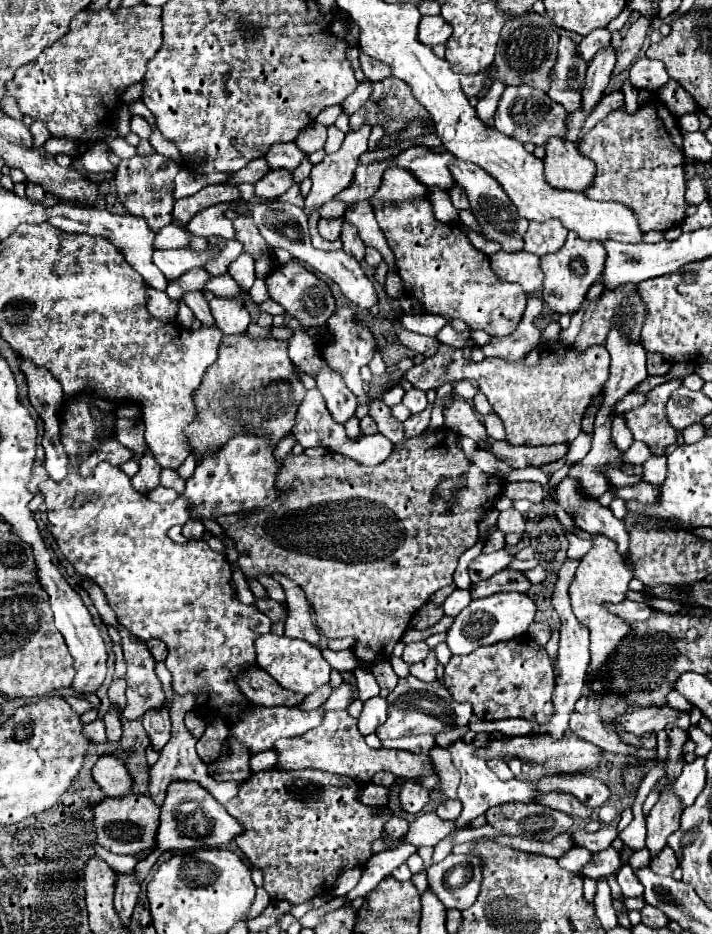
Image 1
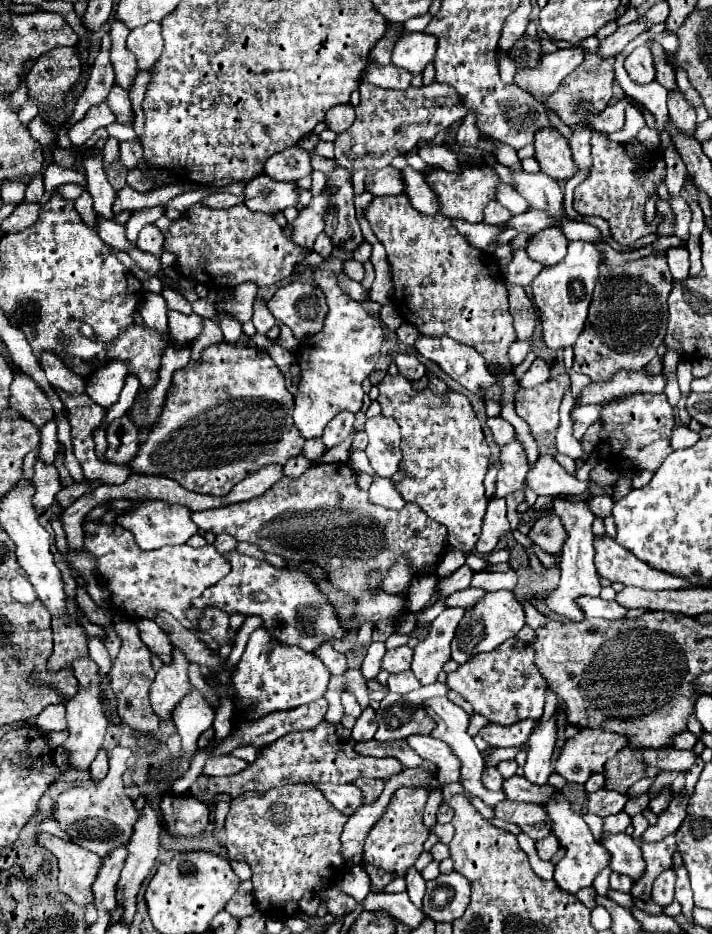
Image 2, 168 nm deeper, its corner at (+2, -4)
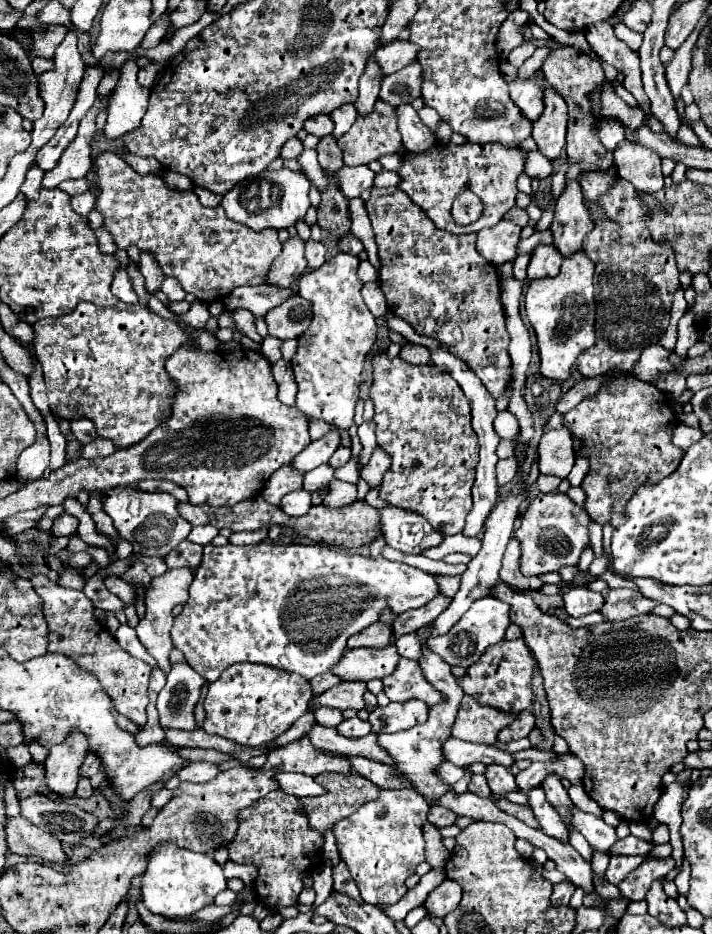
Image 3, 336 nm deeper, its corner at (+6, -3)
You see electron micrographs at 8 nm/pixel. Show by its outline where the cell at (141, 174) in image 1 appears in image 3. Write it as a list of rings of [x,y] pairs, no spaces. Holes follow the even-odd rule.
[[[146,251],[140,253],[140,273],[146,279],[148,293],[160,291],[160,285],[164,281],[164,273],[162,273],[160,265],[154,261],[154,255],[152,253],[146,253]]]

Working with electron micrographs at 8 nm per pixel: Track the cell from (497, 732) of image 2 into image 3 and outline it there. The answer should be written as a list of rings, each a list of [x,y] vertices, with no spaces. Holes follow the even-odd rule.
[[[524,711],[520,713],[508,727],[504,727],[498,735],[498,741],[502,743],[510,743],[522,737],[528,737],[528,733],[534,729],[534,713],[532,711]]]

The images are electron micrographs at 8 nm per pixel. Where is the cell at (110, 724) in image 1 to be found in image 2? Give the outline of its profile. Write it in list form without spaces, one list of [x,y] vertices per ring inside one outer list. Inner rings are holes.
[[[102,748],[102,752],[94,758],[94,762],[90,766],[90,772],[96,780],[102,780],[108,774],[108,762],[110,762],[110,754]]]

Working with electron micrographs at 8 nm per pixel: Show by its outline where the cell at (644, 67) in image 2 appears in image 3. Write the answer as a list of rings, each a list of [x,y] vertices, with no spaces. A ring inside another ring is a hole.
[[[600,23],[600,25],[592,25],[592,29],[584,31],[586,41],[590,43],[592,51],[604,59],[606,63],[614,65],[618,73],[624,73],[624,87],[636,97],[640,109],[648,115],[648,123],[646,127],[652,133],[664,133],[664,127],[660,125],[660,121],[654,121],[652,111],[648,107],[648,97],[642,89],[642,81],[640,81],[640,57],[638,53],[634,53],[624,41],[620,41],[614,35],[614,29],[610,27],[610,23]]]

